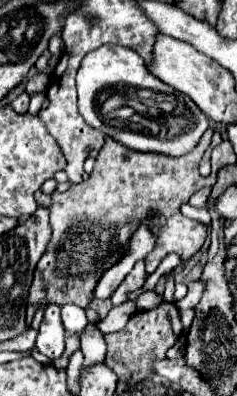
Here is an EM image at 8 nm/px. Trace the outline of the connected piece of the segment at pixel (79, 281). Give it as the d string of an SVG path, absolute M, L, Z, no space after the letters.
M210 130L202 136L200 144L192 152L188 152L180 158L136 152L136 150L126 148L118 140L106 136L106 144L96 156L96 164L94 164L90 178L80 184L74 184L68 192L62 192L62 194L54 192L52 194L54 204L50 206L50 224L52 224L54 234L52 234L48 248L46 248L44 256L40 258L40 264L34 272L34 282L32 282L30 296L28 296L28 324L32 322L34 312L40 304L42 306L46 306L46 304L58 304L58 306L76 304L80 308L88 308L90 302L94 300L94 288L96 288L100 276L108 268L112 268L128 252L130 238L138 230L140 224L146 224L152 230L152 234L156 236L153 252L146 258L146 276L154 273L166 254L177 253L179 256L185 256L185 260L188 260L197 253L207 237L207 227L196 220L182 216L180 206L184 202L188 202L190 194L200 190L204 186L204 182L210 182L210 178L202 178L198 172L200 158L208 146L210 146Z

